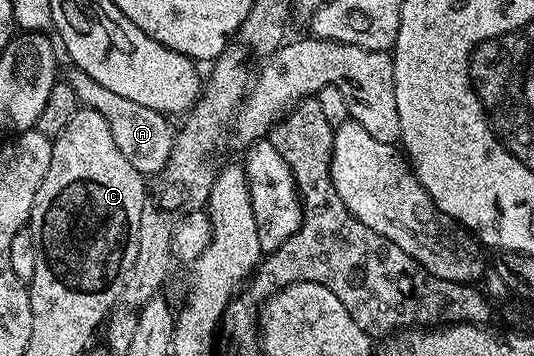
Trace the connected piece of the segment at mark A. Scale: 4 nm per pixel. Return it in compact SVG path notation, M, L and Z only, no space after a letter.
M71 66L70 72L64 75L65 82L72 85L72 93L76 93L79 104L88 109L96 109L104 121L108 121L108 129L112 129L112 138L120 153L128 157L132 169L136 169L143 177L153 177L164 169L168 157L174 148L175 128L170 128L171 120L161 111L148 109L144 105L136 105L136 101L128 101L128 97L120 97L104 85L92 81L88 73L84 73L79 67Z

